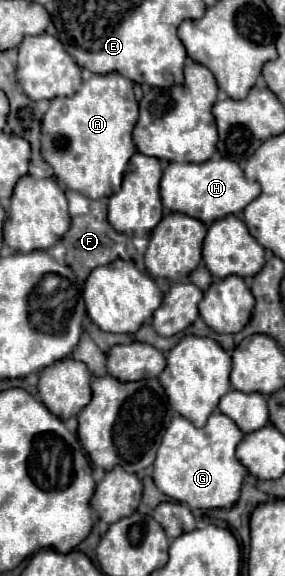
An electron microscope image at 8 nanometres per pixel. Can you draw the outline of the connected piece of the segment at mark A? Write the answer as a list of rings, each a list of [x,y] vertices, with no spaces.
[[[105,73],[105,75],[93,75],[91,79],[87,79],[83,83],[83,87],[73,95],[73,97],[55,97],[51,99],[51,105],[47,109],[47,113],[43,115],[43,121],[41,121],[41,157],[53,167],[55,171],[55,179],[59,183],[65,185],[65,189],[71,189],[71,191],[79,191],[83,193],[85,197],[89,199],[103,199],[103,197],[109,197],[113,193],[116,193],[121,189],[123,177],[127,171],[131,171],[132,167],[129,163],[131,155],[137,151],[135,143],[133,143],[133,137],[131,137],[131,131],[135,127],[139,116],[138,101],[135,98],[133,90],[133,82],[129,79],[125,79],[123,75],[119,73]]]

